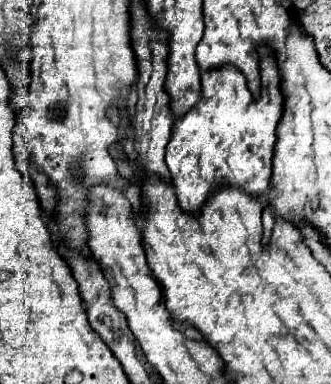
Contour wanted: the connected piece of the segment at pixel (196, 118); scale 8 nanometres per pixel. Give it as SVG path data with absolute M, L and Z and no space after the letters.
M259 46L261 96L255 100L247 78L235 66L219 66L201 72L199 102L173 124L165 164L171 172L177 202L183 210L197 214L211 188L229 184L255 196L263 194L271 180L271 160L277 142L277 124L283 116L283 92L279 66L269 46Z

